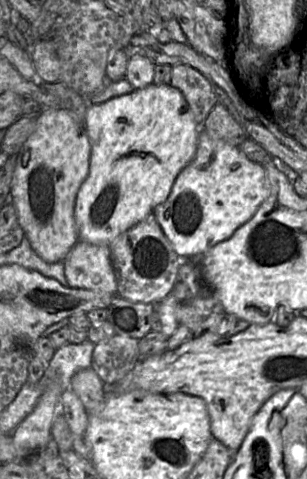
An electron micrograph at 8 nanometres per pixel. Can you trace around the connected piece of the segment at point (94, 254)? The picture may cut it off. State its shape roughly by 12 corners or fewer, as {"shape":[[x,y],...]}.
{"shape":[[79,241],[69,287],[117,294],[110,246]]}

